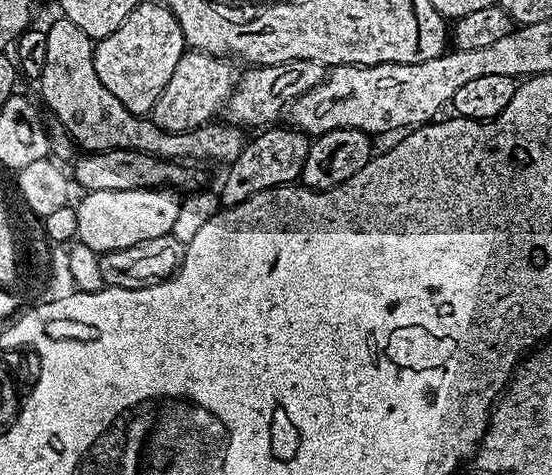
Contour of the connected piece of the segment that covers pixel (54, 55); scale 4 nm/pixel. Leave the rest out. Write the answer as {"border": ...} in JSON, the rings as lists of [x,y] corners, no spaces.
{"border":[[[60,16],[58,20],[52,25],[46,26],[49,47],[45,50],[45,71],[41,71],[41,75],[37,78],[37,85],[39,85],[40,95],[43,96],[42,104],[44,106],[47,104],[51,108],[48,110],[67,128],[67,134],[71,136],[71,140],[80,150],[100,153],[106,149],[132,149],[138,153],[148,153],[150,157],[160,157],[162,161],[178,161],[180,163],[216,161],[220,167],[235,161],[237,155],[241,155],[245,136],[243,137],[244,130],[238,125],[208,123],[198,125],[196,129],[186,129],[180,133],[174,133],[163,129],[146,116],[130,113],[121,103],[121,99],[117,99],[117,95],[113,95],[113,91],[109,91],[105,87],[105,83],[101,83],[101,79],[97,79],[95,47],[92,37],[85,35],[85,31],[81,31],[81,27],[77,27],[77,23],[73,23],[69,18]]]}

